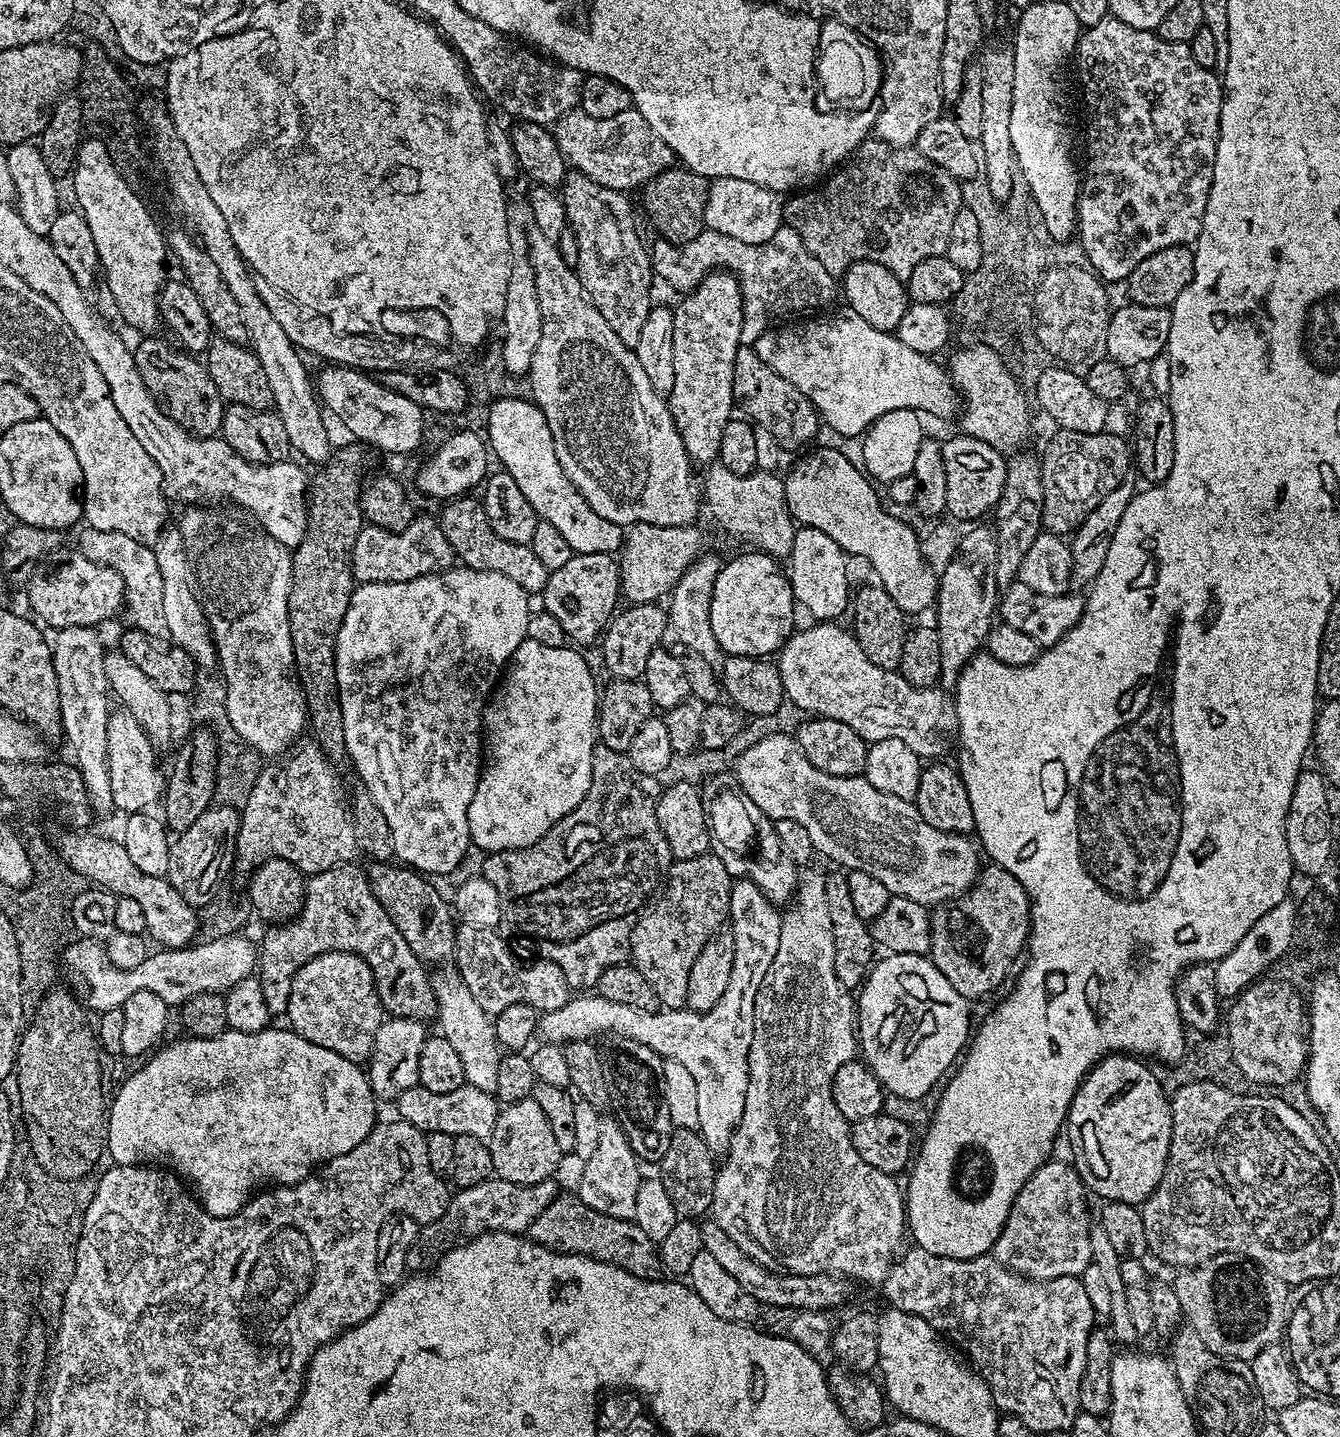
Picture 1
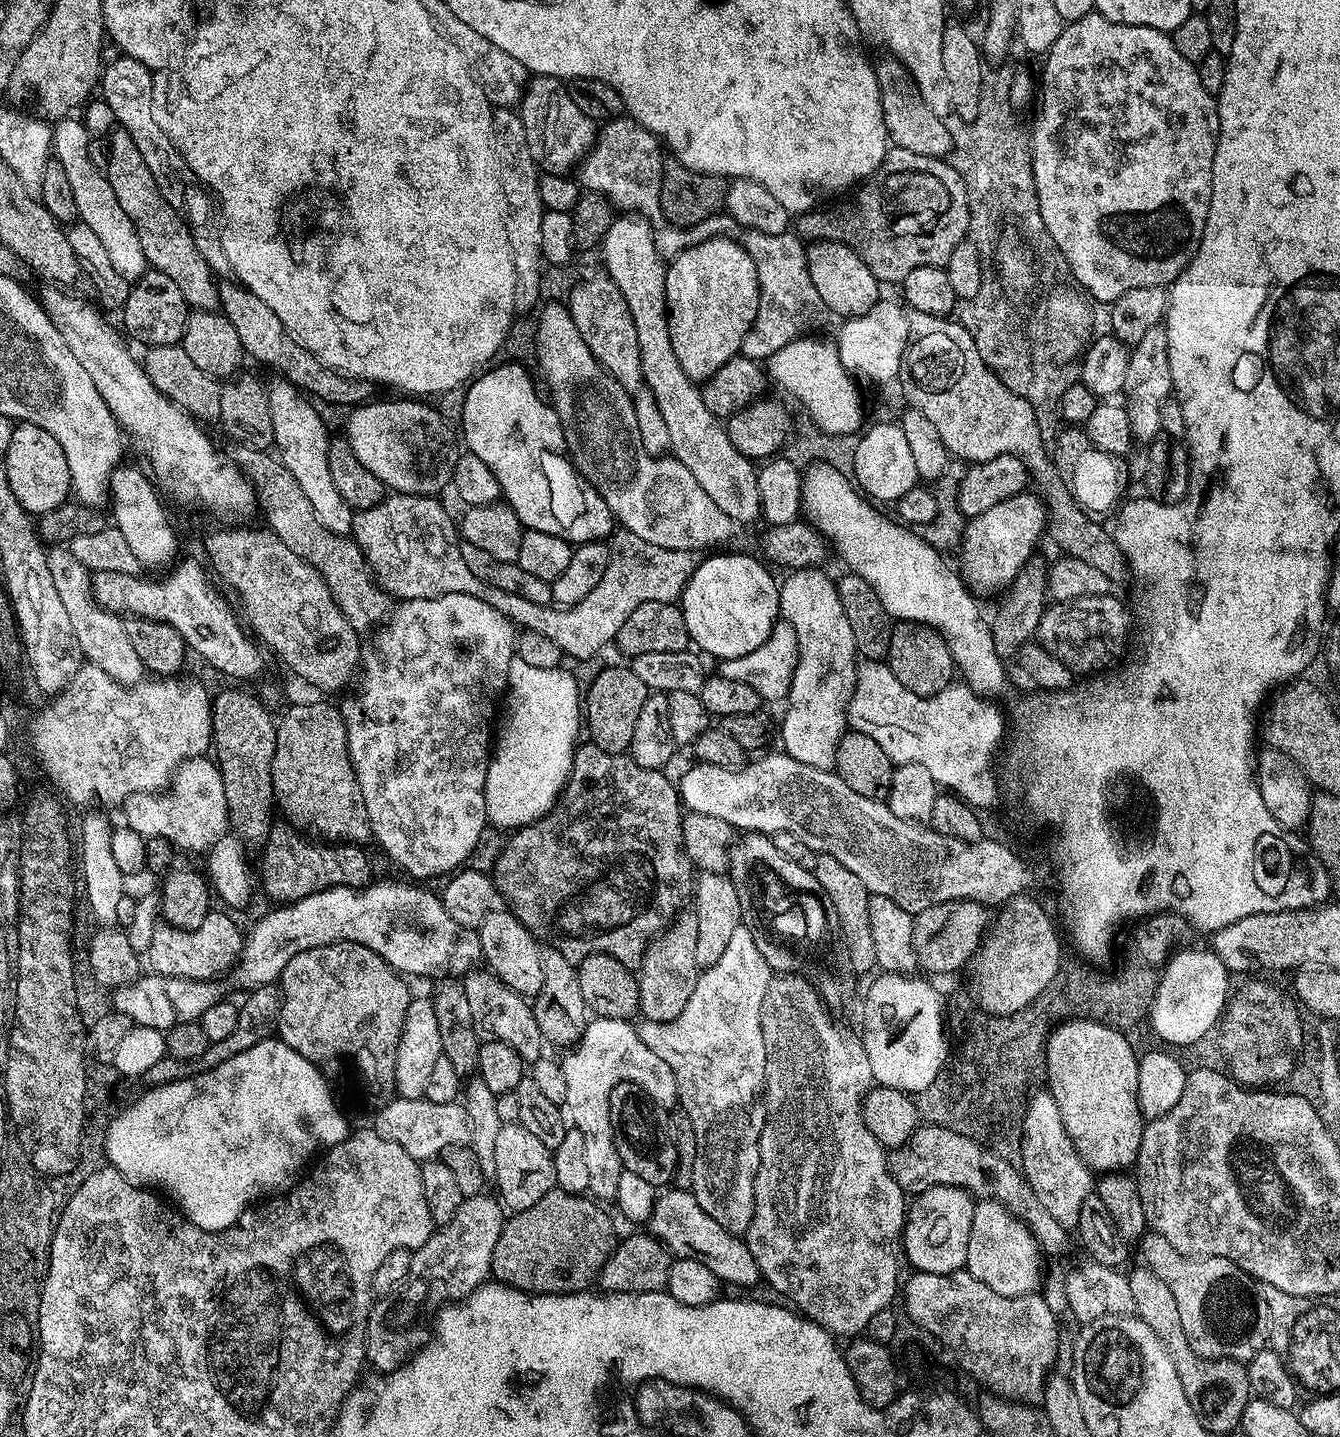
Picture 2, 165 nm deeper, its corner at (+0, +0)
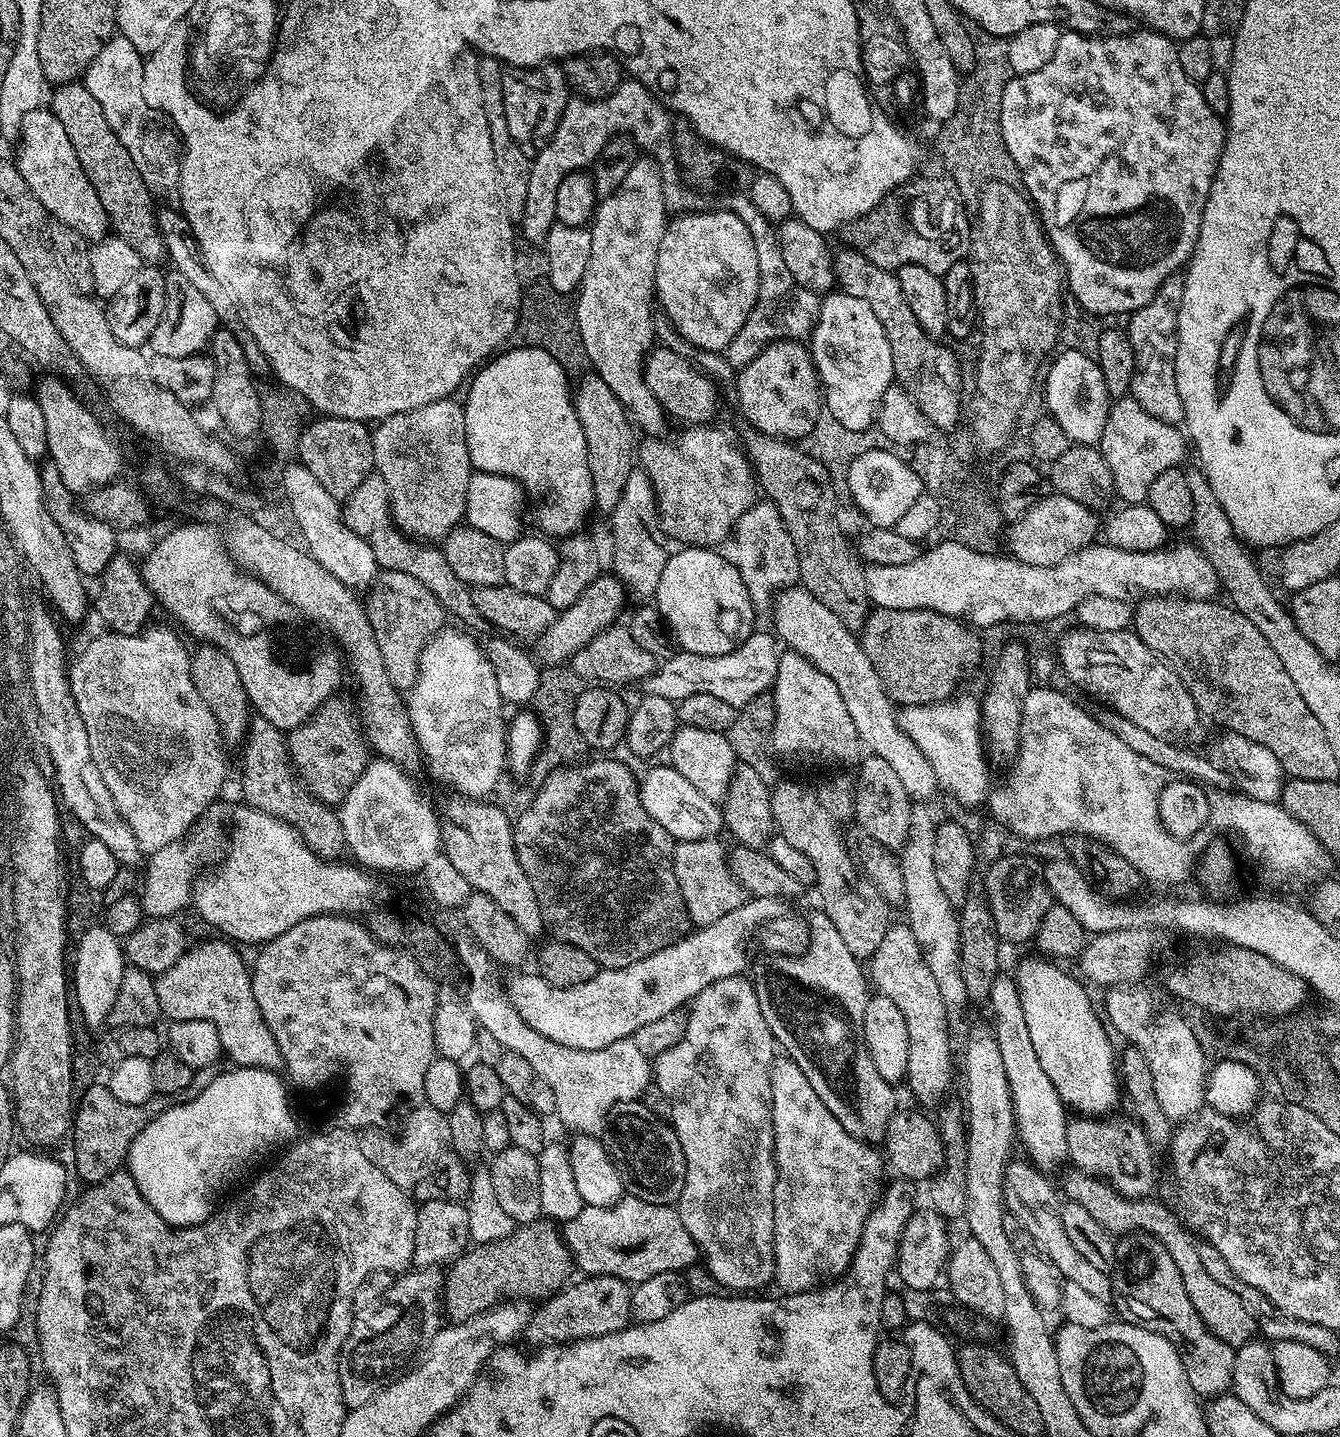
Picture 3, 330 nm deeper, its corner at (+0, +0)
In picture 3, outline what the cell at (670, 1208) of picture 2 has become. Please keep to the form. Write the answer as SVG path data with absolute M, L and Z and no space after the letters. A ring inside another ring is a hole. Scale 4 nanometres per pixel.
M625 1195L614 1206L585 1205L577 1217L563 1223L561 1236L575 1267L583 1275L620 1277L631 1284L657 1274L687 1271L699 1261L699 1248L673 1205L646 1202Z

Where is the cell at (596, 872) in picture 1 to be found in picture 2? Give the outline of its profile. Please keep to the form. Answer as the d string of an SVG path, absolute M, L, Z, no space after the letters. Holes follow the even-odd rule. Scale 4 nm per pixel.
M585 742L581 743L579 747L577 747L576 753L572 755L572 772L568 776L567 782L564 783L564 790L560 793L560 799L557 800L556 804L553 805L551 809L540 820L535 820L533 824L527 824L525 828L515 829L511 833L512 836L508 841L504 844L504 849L501 850L500 853L496 856L496 872L494 871L494 883L496 885L496 891L502 897L504 895L504 900L507 907L511 910L511 912L517 916L525 926L531 930L532 935L539 938L545 945L554 947L558 949L565 956L567 960L571 960L573 962L579 962L584 959L584 957L589 956L590 954L594 954L595 952L605 952L606 954L610 954L614 958L618 958L618 962L622 962L622 966L626 966L627 968L636 970L639 969L640 959L643 958L644 952L648 949L648 944L656 937L656 933L667 928L669 924L672 923L673 920L676 919L678 915L678 911L681 909L680 903L683 902L684 899L691 897L694 892L694 865L691 860L688 859L688 855L686 854L686 850L684 849L684 843L682 842L682 801L680 799L680 793L678 791L677 785L673 783L673 781L669 780L667 776L664 775L663 771L657 770L655 768L643 768L642 766L638 766L633 762L631 755L628 754L617 754L614 752L607 752L606 750L602 750L598 747L598 745Z

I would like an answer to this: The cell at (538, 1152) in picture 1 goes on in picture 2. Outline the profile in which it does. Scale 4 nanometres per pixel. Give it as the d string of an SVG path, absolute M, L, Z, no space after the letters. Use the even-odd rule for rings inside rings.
M518 1122L501 1124L498 1138L494 1142L494 1183L495 1191L509 1213L515 1214L534 1206L542 1194L556 1188L556 1175L552 1161L553 1149L542 1146L539 1138L534 1138L530 1130L526 1130Z

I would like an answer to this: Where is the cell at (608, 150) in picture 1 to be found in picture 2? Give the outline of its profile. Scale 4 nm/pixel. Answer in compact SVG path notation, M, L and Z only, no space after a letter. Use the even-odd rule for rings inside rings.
M533 75L524 89L524 97L520 99L518 111L522 126L526 130L526 146L530 146L530 154L537 169L545 173L571 173L596 140L597 121L586 118L586 114L578 110L574 98L570 98L570 94L556 76Z

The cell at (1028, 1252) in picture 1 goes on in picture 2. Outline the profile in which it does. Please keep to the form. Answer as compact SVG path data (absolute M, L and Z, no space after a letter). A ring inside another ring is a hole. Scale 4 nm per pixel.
M981 1199L973 1207L972 1221L970 1222L970 1242L966 1246L964 1268L971 1276L978 1278L978 1282L986 1282L986 1286L990 1286L990 1290L1003 1296L1031 1296L1042 1284L1040 1258L1042 1258L1042 1251L1034 1234L1004 1204L992 1199Z

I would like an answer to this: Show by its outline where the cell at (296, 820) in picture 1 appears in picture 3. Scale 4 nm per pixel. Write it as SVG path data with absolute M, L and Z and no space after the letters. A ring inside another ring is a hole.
M341 698L327 700L302 726L293 728L287 733L288 752L292 755L292 766L301 780L323 804L339 805L346 793L354 786L354 782L362 773L370 759L370 745L364 739L362 725L357 713L348 709L348 704Z

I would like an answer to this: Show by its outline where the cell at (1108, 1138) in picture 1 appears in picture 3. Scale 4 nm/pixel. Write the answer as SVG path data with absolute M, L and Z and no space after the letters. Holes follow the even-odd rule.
M1035 955L1026 957L1014 971L1034 1054L1038 1054L1042 1070L1046 1070L1050 1082L1054 1082L1054 1090L1058 1090L1073 1113L1107 1117L1115 1109L1112 1107L1122 1100L1118 1052L1112 1049L1113 1037L1098 1008L1096 1013L1088 997L1089 989L1079 979L1076 981L1064 966L1043 955Z

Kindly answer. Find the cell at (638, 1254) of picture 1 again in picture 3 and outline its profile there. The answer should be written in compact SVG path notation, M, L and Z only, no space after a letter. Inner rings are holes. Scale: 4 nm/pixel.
M537 1218L531 1224L513 1227L505 1240L496 1240L493 1244L477 1244L469 1247L459 1260L451 1265L444 1279L444 1307L447 1319L453 1324L465 1324L487 1308L494 1308L505 1302L543 1302L556 1295L569 1283L568 1275L574 1272L571 1253L561 1236L561 1229L555 1223Z

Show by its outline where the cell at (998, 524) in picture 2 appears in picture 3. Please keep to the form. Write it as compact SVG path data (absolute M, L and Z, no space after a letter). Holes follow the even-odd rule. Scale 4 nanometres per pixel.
M1059 494L1045 495L1034 507L1017 515L1012 525L1007 525L1007 551L1023 564L1054 566L1097 539L1096 531L1099 528L1101 531L1102 520L1100 524L1096 516L1099 515L1093 509L1082 506L1082 502L1074 502L1074 498L1066 498Z

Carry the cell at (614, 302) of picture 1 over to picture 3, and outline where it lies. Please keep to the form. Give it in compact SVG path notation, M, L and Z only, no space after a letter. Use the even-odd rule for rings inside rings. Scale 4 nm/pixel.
M595 374L585 375L584 378L580 384L580 392L578 388L575 393L574 403L578 422L582 422L582 430L586 434L588 465L594 486L592 503L599 511L601 508L604 514L611 514L624 497L626 478L630 478L634 471L634 453L638 444L635 439L632 441L634 425L628 412L622 406L622 402L618 402L610 386L606 386L606 382L602 382L602 378Z

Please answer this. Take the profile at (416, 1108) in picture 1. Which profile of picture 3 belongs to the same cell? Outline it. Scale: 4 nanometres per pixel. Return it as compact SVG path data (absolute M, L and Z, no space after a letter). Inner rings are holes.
M425 1104L411 1109L405 1119L407 1120L398 1138L388 1136L379 1126L361 1129L358 1138L361 1151L370 1162L383 1170L399 1188L412 1190L429 1173L438 1156L451 1147L452 1134L447 1113Z

